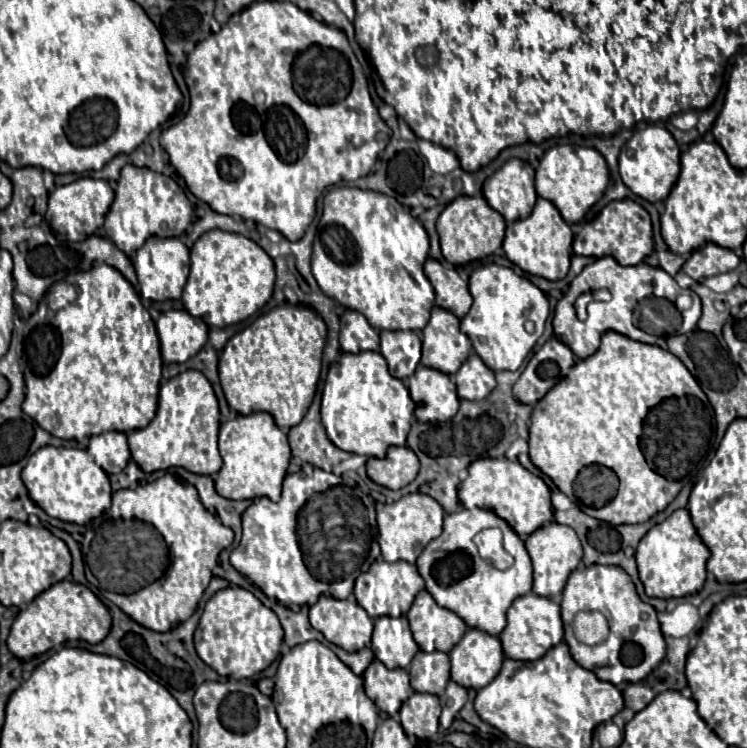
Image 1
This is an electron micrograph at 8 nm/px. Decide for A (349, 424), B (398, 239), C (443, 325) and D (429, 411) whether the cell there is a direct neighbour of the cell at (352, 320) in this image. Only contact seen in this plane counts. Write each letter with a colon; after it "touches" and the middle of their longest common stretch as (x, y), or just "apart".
A: touches (360, 351)
B: touches (364, 317)
C: apart
D: apart

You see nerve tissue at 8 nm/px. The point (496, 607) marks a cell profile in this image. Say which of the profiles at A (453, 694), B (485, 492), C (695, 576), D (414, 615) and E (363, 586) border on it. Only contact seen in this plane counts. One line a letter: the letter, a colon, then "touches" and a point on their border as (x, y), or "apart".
A: apart
B: touches (496, 515)
C: apart
D: touches (446, 607)
E: touches (420, 575)

